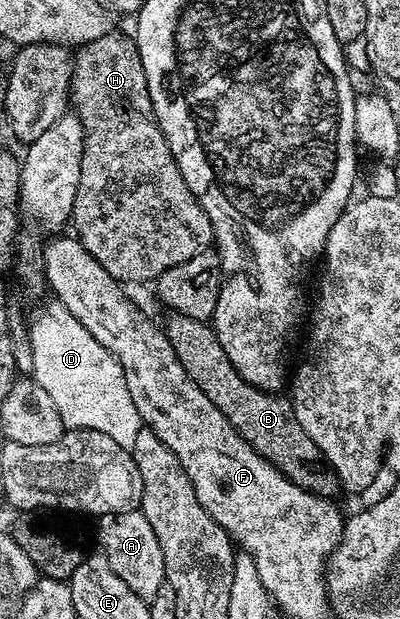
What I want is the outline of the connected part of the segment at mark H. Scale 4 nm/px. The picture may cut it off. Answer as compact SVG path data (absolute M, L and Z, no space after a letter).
M112 29L74 52L69 103L83 126L81 181L70 218L73 227L75 223L74 238L82 247L123 285L150 284L165 269L173 269L173 265L181 265L181 261L208 250L215 237L209 213L201 209L199 199L193 197L185 177L181 177L181 169L177 169L177 161L155 116L145 69L130 34L122 35L118 29Z

